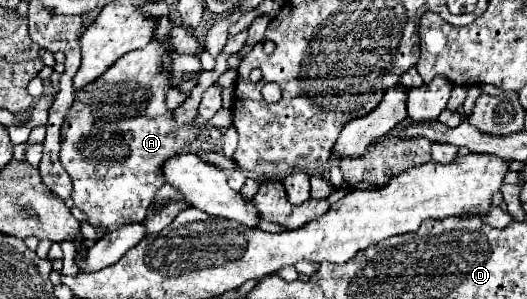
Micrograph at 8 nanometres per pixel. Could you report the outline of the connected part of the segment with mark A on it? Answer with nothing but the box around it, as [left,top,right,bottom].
[60,22,204,234]

